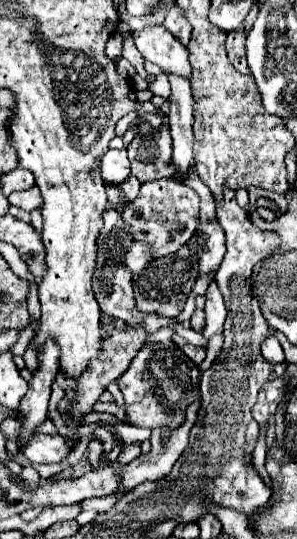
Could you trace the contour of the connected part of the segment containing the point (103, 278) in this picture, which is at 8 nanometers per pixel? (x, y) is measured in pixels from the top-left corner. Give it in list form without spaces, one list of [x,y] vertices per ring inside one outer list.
[[[106,210],[104,212],[104,226],[100,230],[100,238],[96,240],[96,268],[94,268],[94,280],[92,280],[92,286],[94,286],[94,294],[96,294],[96,300],[100,304],[100,310],[114,316],[114,318],[120,318],[124,320],[126,324],[144,324],[146,330],[150,334],[156,332],[163,326],[174,326],[175,333],[179,334],[188,343],[206,348],[208,340],[206,340],[201,334],[195,332],[192,329],[186,329],[182,323],[178,323],[175,318],[164,318],[156,316],[156,314],[140,314],[136,308],[134,308],[134,296],[132,296],[132,274],[128,274],[128,270],[124,270],[124,252],[128,252],[128,246],[132,246],[132,228],[122,220],[122,216],[116,212],[116,210]]]

